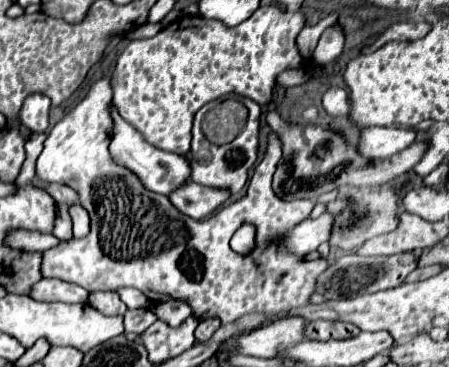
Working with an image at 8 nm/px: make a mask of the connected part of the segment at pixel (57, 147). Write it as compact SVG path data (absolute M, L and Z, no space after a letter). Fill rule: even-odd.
M102 78L90 88L88 96L52 128L52 132L44 142L44 150L38 158L40 180L48 184L52 182L68 184L80 194L82 206L92 214L92 230L86 238L80 240L72 238L44 252L44 268L42 268L44 278L60 278L76 282L90 292L134 286L156 304L166 302L170 298L182 300L192 308L196 318L220 318L222 324L236 322L238 318L250 312L262 312L266 316L264 326L268 326L280 312L308 306L312 294L316 292L318 276L330 264L328 260L320 260L320 264L314 260L306 260L304 256L292 254L284 246L284 238L288 236L288 232L310 216L314 202L312 200L286 202L272 192L270 188L272 174L276 170L278 160L282 158L280 136L276 132L268 134L268 150L264 154L264 160L254 168L246 196L224 206L206 220L192 220L190 216L184 214L178 214L176 220L176 208L170 204L168 196L144 190L144 186L132 172L124 170L112 160L108 152L108 144L112 138L112 118L108 114L110 102L112 102L110 78ZM242 224L256 226L256 246L246 256L230 248L230 238Z

